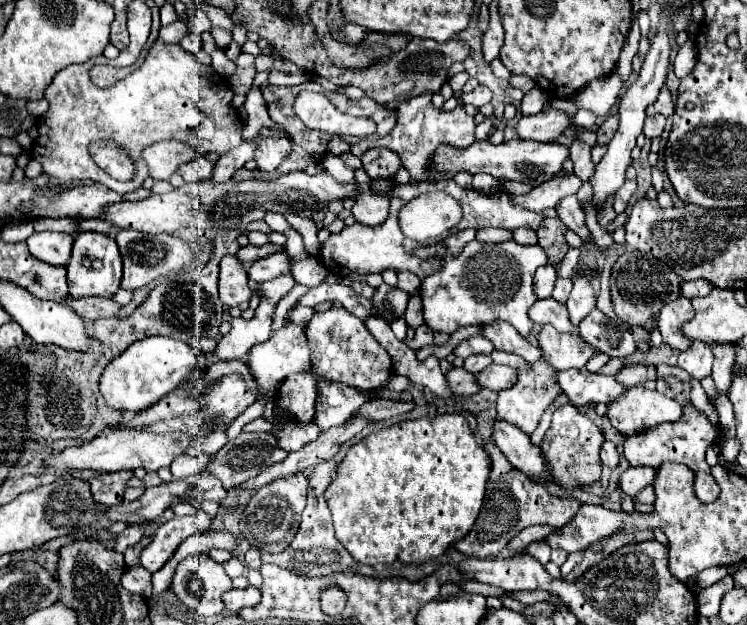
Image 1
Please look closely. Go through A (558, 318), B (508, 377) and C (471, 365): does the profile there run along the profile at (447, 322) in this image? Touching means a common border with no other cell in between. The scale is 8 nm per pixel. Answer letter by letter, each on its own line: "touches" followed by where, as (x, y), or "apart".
A: touches (528, 312)
B: apart
C: apart

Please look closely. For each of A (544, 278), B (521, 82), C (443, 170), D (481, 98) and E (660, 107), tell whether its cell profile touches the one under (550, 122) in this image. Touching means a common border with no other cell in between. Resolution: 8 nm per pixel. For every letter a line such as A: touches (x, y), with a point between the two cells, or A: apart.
A: apart
B: apart
C: touches (536, 141)
D: apart
E: apart

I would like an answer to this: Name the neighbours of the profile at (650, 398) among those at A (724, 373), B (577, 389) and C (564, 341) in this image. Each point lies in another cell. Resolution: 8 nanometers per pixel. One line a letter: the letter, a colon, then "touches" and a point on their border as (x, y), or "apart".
A: apart
B: touches (618, 398)
C: apart

